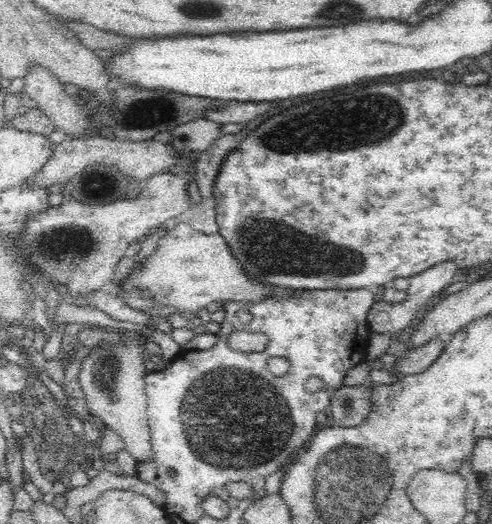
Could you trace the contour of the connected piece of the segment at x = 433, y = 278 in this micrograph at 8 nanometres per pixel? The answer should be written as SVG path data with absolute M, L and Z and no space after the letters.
M451 262L435 264L433 268L423 270L415 276L410 276L408 280L410 285L406 290L407 295L404 301L399 303L388 303L384 300L377 301L368 312L367 323L370 327L370 333L396 335L406 328L414 328L417 324L423 308L431 298L437 298L442 292L451 285L453 276L457 274L458 266Z

